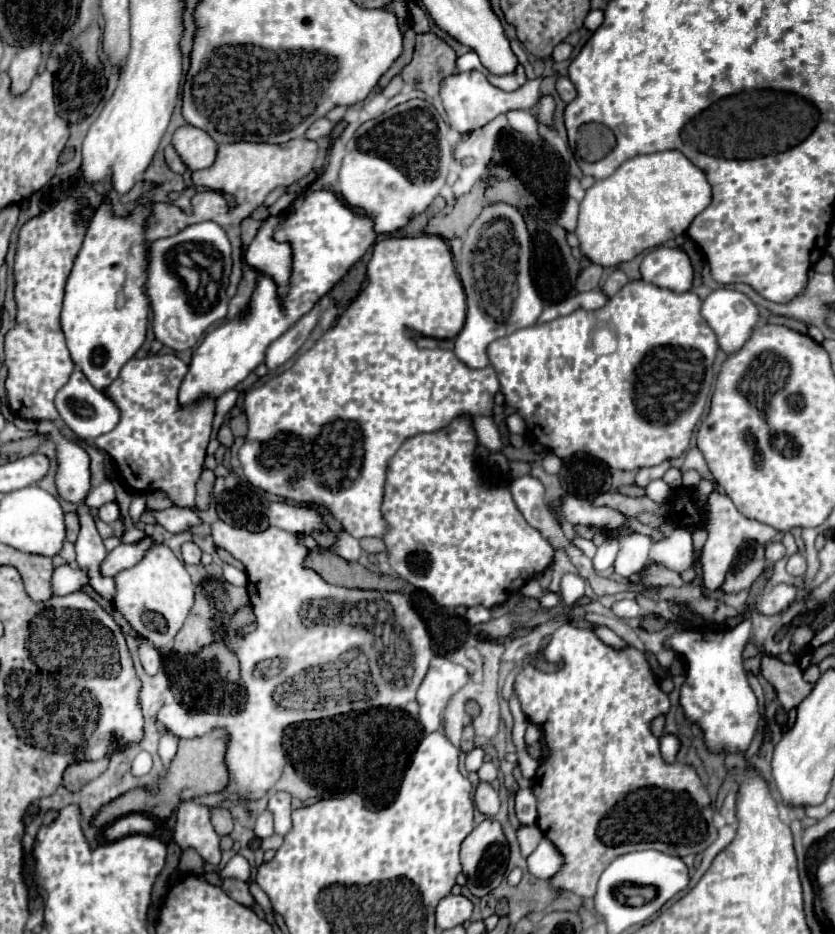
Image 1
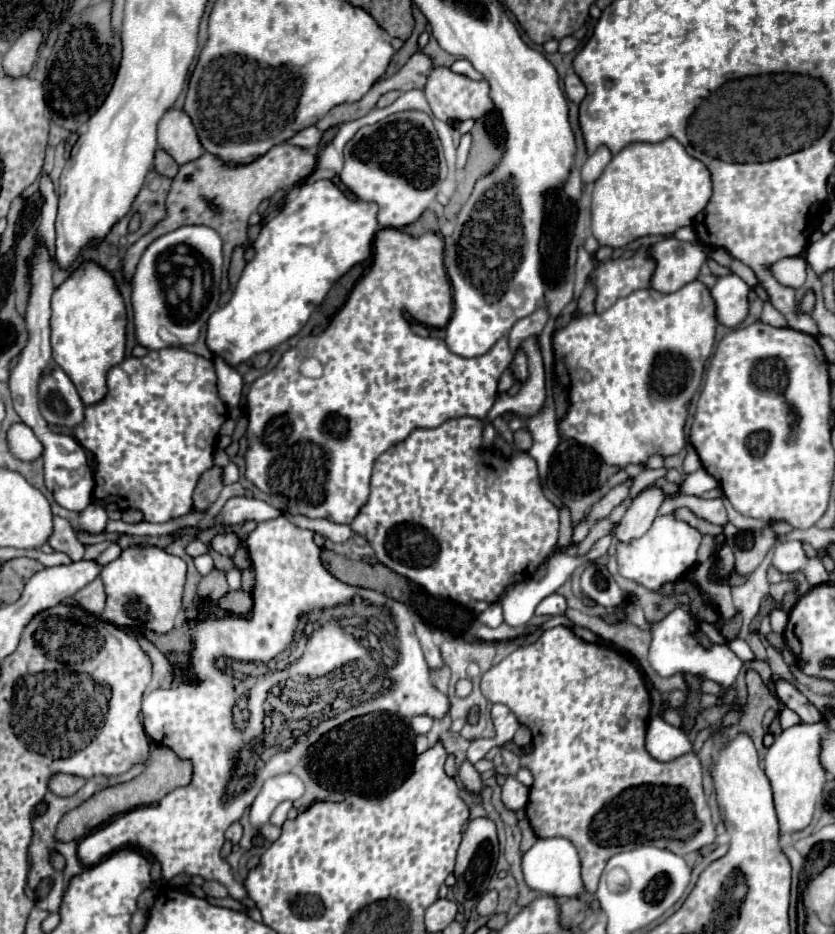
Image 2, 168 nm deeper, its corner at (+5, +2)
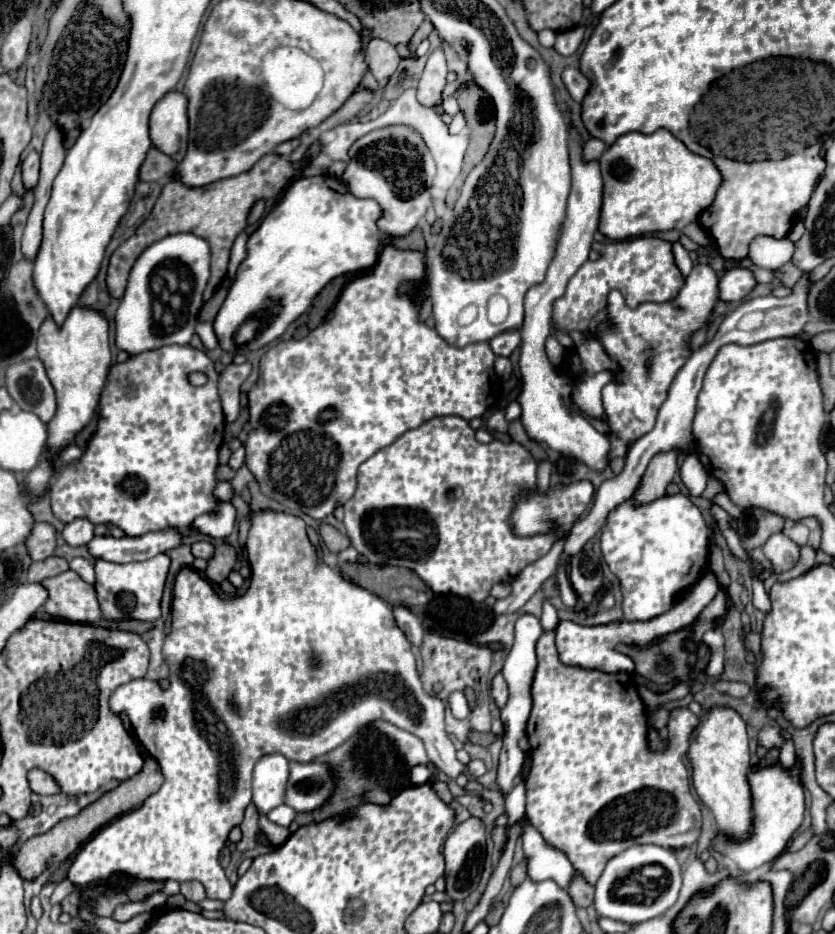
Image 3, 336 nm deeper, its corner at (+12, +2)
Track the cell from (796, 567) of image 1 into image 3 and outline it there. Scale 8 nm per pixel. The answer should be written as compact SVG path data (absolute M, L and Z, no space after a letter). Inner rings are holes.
M783 532L771 534L767 538L767 542L763 544L763 552L771 560L775 574L789 570L799 560L799 546L795 542L791 542Z

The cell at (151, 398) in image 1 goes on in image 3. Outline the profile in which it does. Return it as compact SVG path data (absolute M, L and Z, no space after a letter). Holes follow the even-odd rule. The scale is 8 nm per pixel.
M171 346L131 356L123 364L113 364L101 394L99 414L97 430L83 456L65 466L51 484L49 498L55 518L63 524L75 518L87 518L91 524L113 524L131 538L169 528L175 528L183 538L197 534L193 520L201 514L213 514L219 504L213 490L217 484L217 452L223 440L225 418L217 394L213 360L191 346ZM191 372L203 372L207 382L199 388L191 386L187 380Z

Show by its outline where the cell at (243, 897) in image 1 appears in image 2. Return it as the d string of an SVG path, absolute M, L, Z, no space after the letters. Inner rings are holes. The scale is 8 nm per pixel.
M206 882L202 888L212 898L226 898L228 896L228 888L224 884L220 884L220 882Z

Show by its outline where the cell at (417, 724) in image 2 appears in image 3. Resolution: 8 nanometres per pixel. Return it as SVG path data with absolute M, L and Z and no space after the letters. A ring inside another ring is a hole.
M375 720L373 722L373 728L391 736L399 748L399 754L407 760L409 766L417 766L417 764L423 764L429 768L429 760L427 760L427 754L425 754L425 748L423 748L423 742L417 738L417 736L411 736L409 732L403 732L401 728L395 728L393 724L385 722L385 720Z

